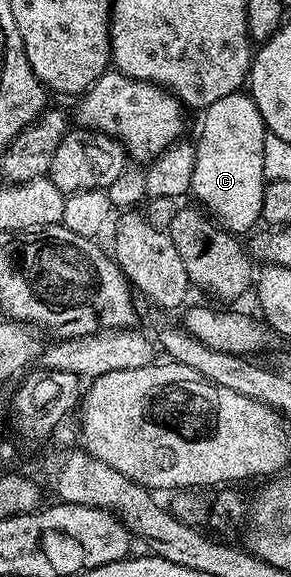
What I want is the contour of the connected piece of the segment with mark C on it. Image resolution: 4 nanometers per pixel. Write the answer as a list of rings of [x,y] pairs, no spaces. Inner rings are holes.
[[[237,92],[207,106],[200,118],[190,193],[223,229],[242,234],[259,224],[263,214],[267,183],[264,172],[267,129],[263,117],[248,93]]]

